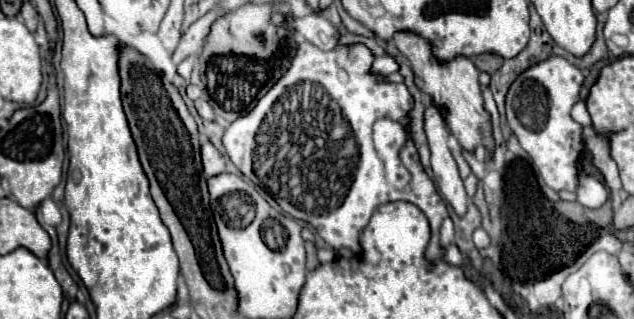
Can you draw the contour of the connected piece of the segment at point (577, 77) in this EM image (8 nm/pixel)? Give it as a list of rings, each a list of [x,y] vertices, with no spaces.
[[[550,56],[522,72],[508,90],[508,126],[518,136],[520,146],[530,154],[540,176],[552,190],[576,190],[578,156],[582,152],[582,126],[570,118],[572,106],[580,100],[584,76],[580,68],[562,56]]]

